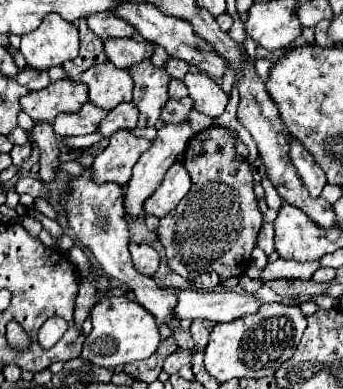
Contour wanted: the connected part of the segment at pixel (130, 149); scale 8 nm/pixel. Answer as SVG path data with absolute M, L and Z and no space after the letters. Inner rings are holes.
M117 130L109 138L109 146L91 164L91 178L95 182L115 182L119 186L127 186L135 162L149 144L149 140L137 138L129 130Z

